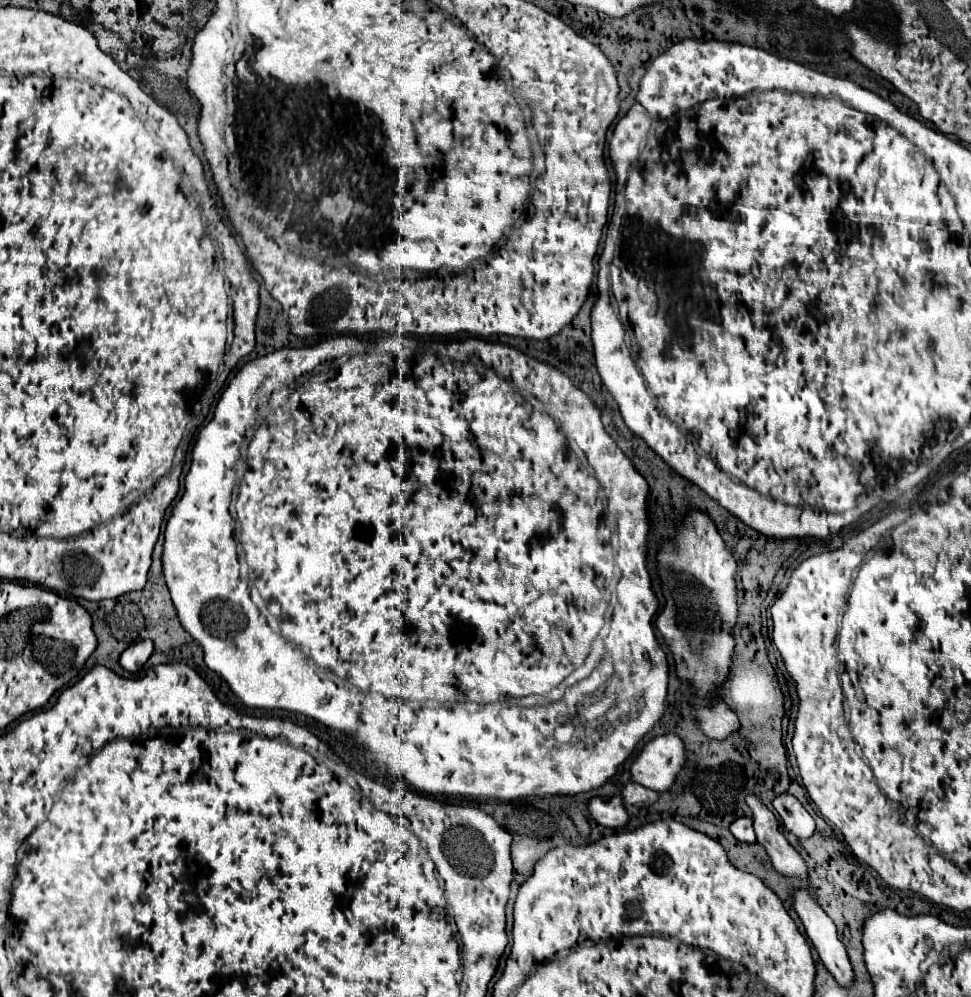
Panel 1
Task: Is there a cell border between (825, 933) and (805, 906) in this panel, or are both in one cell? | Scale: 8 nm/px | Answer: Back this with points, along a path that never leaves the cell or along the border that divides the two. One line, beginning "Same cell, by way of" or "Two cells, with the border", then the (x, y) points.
Same cell, by way of (814, 918)

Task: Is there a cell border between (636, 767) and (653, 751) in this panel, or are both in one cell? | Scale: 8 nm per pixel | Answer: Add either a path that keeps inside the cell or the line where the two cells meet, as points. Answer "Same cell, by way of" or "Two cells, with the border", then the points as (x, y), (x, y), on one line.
Same cell, by way of (642, 759)

